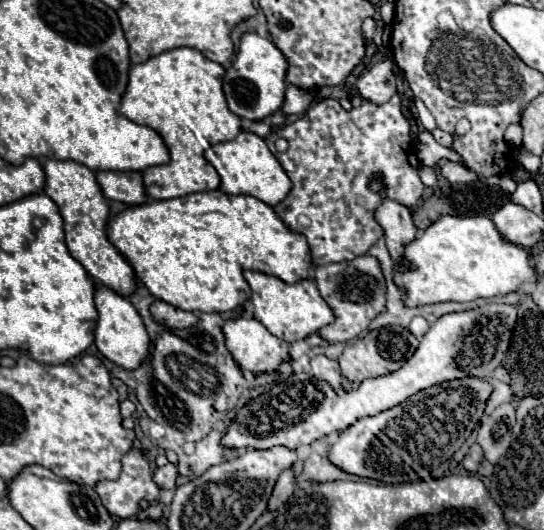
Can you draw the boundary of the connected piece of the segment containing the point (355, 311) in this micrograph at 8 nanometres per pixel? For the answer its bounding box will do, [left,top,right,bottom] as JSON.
[314,254,386,344]

